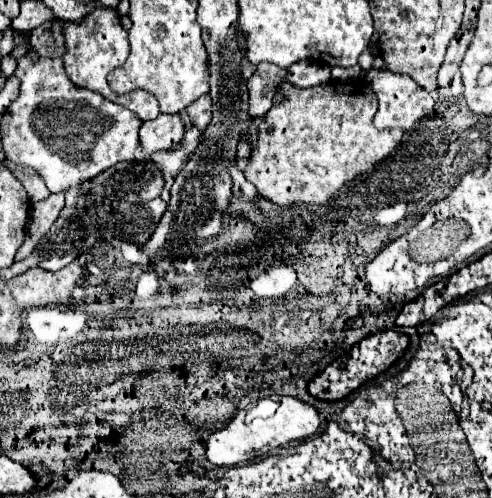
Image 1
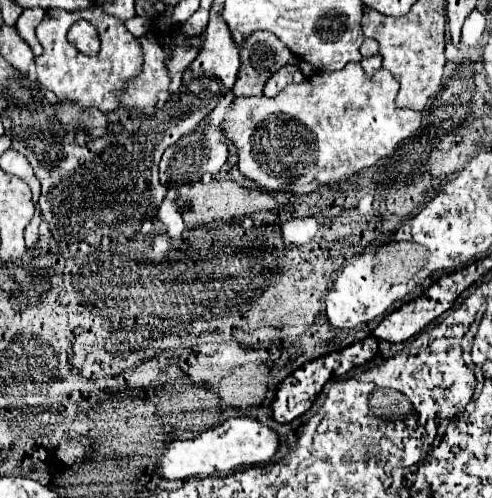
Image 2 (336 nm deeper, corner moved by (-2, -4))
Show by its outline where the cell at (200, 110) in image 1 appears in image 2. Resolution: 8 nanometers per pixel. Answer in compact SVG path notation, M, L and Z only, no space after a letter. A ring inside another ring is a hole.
M348 64L336 72L316 72L300 84L286 86L274 98L236 98L234 110L226 114L222 126L238 148L238 166L246 178L264 190L308 194L322 184L344 180L354 172L374 166L380 158L392 154L400 142L416 134L422 113L402 110L394 104L398 88L398 80L384 68L368 76L360 64Z

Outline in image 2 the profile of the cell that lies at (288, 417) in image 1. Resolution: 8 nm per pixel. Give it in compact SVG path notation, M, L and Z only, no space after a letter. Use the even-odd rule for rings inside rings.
M230 418L216 428L204 430L194 440L174 440L164 450L156 474L166 480L184 480L190 476L222 476L238 466L272 462L278 450L278 434L252 418Z

